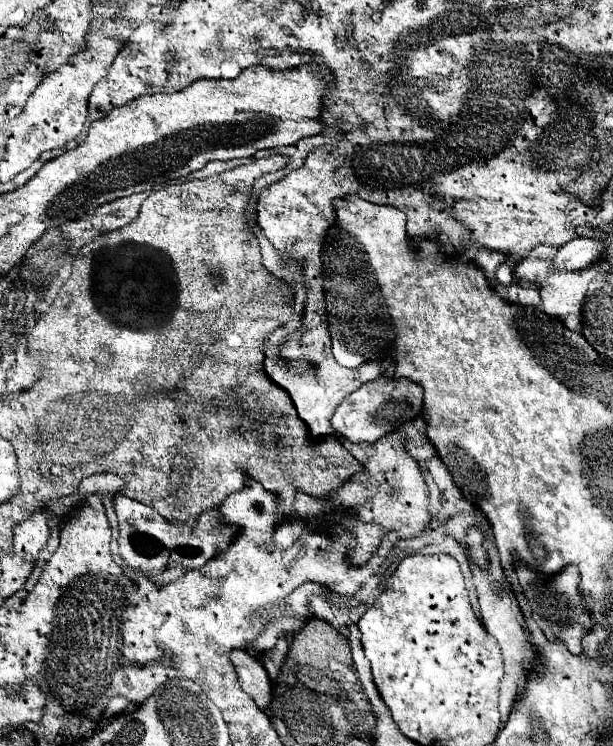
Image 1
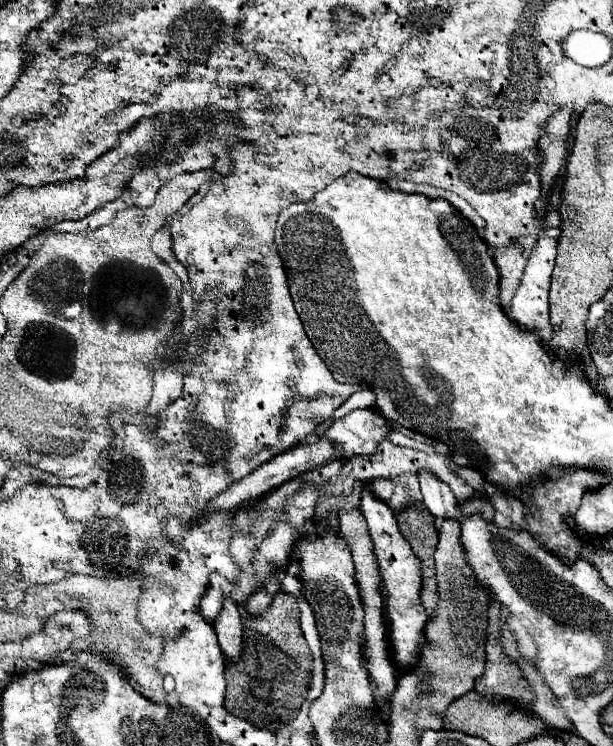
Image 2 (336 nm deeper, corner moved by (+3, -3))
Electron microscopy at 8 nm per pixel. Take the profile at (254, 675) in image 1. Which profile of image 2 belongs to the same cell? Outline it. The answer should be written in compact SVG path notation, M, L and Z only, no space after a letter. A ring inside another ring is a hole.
M225 596L221 612L213 620L213 630L217 634L217 640L225 658L231 660L231 656L239 656L243 628L241 628L241 616L239 616L237 604L229 596Z

